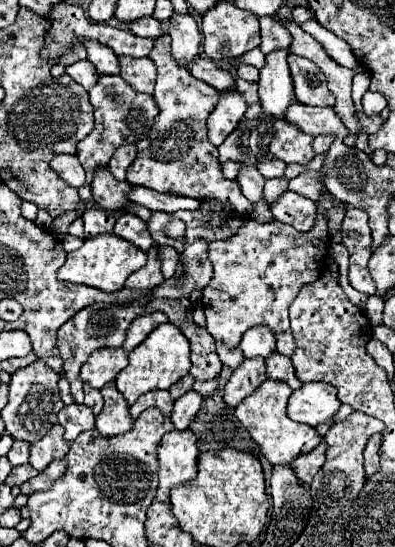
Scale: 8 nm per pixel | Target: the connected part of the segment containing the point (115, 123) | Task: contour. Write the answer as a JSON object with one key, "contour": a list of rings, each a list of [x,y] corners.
{"contour":[[[101,76],[99,82],[89,90],[89,100],[91,100],[93,112],[95,112],[95,128],[77,146],[77,158],[81,160],[81,164],[87,172],[87,182],[79,188],[81,200],[91,198],[91,182],[93,182],[97,168],[107,166],[111,154],[119,146],[131,144],[131,142],[147,136],[153,118],[159,114],[153,96],[135,92],[121,76]]]}

